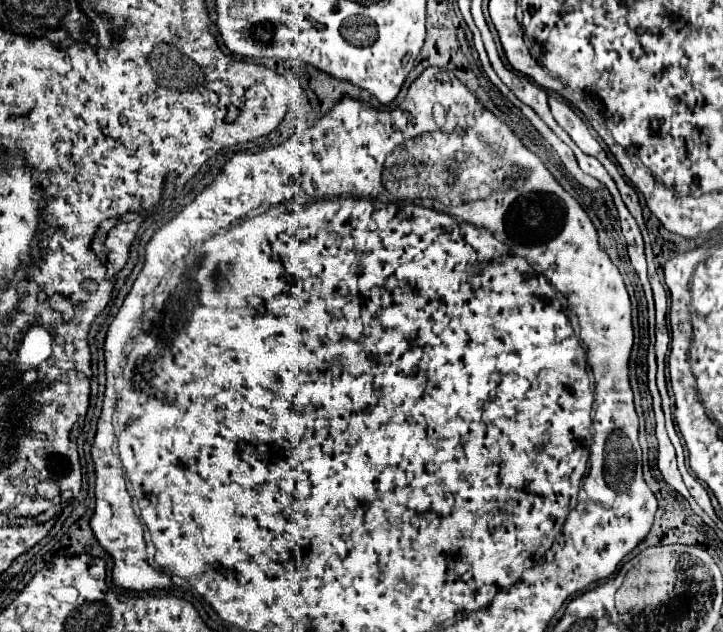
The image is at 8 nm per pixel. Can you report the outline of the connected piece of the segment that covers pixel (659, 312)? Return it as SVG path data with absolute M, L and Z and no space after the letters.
M654 291L654 301L656 301L656 331L666 331L666 309L668 309L666 291Z

